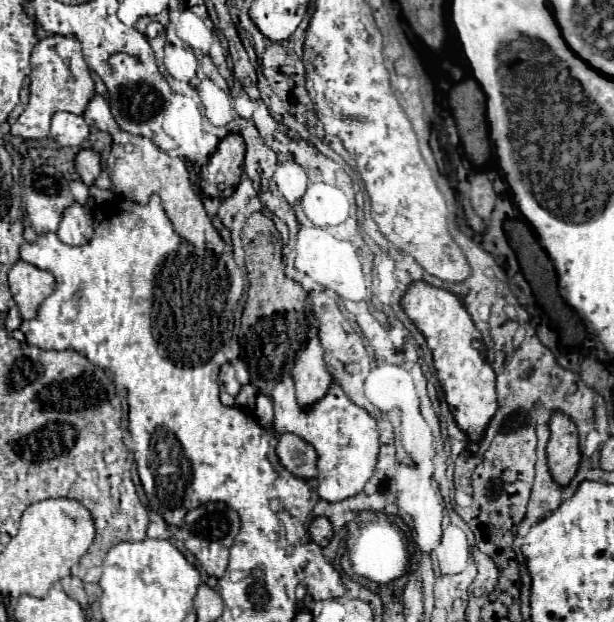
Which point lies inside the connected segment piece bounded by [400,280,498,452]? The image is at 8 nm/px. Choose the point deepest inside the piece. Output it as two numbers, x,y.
469,384

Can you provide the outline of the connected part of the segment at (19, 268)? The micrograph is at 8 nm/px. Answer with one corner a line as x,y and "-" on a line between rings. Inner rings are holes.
24,260
16,262
8,272
12,296
20,308
24,320
32,320
38,314
38,306
46,296
54,292
54,276

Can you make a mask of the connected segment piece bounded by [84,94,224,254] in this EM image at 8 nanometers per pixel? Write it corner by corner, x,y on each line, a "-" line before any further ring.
96,94
90,100
90,104
84,112
84,120
86,120
86,124
112,134
112,156
116,156
116,162
112,166
108,166
108,172
110,172
114,192
118,196
124,196
126,200
132,200
138,204
146,204
146,200
158,192
162,206
170,218
174,230
178,232
178,236
182,236
186,242
194,244
196,248
208,248
208,250
214,250
216,254
220,254
224,250
224,242
222,242
220,234
212,226
200,198
196,196
196,192
192,188
190,174
188,174
186,162
182,158
176,158
176,156
170,156
166,152
158,150
148,138
130,136
126,132
120,132
120,128
116,124
110,128
110,122
116,122
116,120
114,120
104,96
100,96
100,94

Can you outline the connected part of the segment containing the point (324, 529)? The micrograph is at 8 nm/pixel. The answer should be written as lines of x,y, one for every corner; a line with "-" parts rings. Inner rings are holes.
320,516
320,518
314,518
312,520
312,524
310,524
310,528
308,528
308,532
310,532
310,538
318,544
318,546
328,546
328,542
332,540
332,524
330,524
330,520
326,520
324,516

